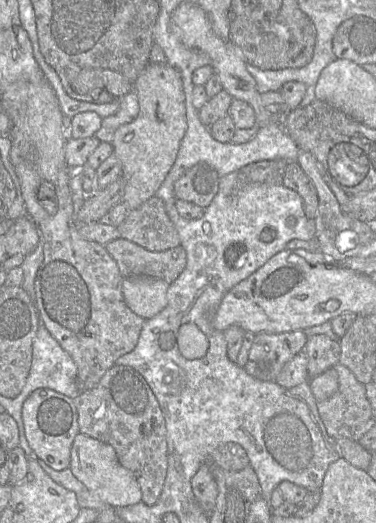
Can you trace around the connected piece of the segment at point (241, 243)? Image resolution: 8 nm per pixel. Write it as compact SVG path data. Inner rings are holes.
M192 96L191 97L185 97L185 104L186 104L186 119L187 119L187 131L181 140L181 144L179 147L179 151L177 153L176 160L168 173L167 177L165 178L164 182L160 186L160 188L157 190L155 196L159 197L165 205L166 212L174 224L178 235L180 237L181 246L185 249L186 255L187 255L187 263L186 267L183 270L183 272L179 275L179 277L169 285L169 289L167 290L167 305L166 307L158 313L156 316L154 316L151 319L145 320L139 339L136 347L129 353L119 357L116 360L115 365L119 366L128 366L133 369L135 369L137 372L139 372L142 377L146 380L147 384L149 385L150 389L152 390L154 396L156 397L160 409L163 413L165 424L166 424L166 439L167 439L167 445L170 446L171 454L173 460L173 467L176 468L176 470L180 471L179 477L181 476L182 481L185 480L185 478L191 480L193 476L198 471L199 467L204 464L208 463L210 461L210 454L212 451L220 446L221 444L226 443L237 443L246 451L246 454L250 461L250 466L255 471L260 487L261 487L261 496L264 498L266 502L269 502L270 497L272 495L272 492L274 489L278 487L278 485L282 481L290 481L294 484L297 484L299 486L302 486L306 488L309 492L316 492L321 489L321 486L323 484L323 479L325 477L325 474L328 470L328 467L331 463L338 460L340 457L340 450L336 443L336 439L329 436L327 433L327 430L325 428L325 425L319 415L318 409L317 409L317 400L315 399L314 395L312 394L312 391L310 389L310 384L308 382L303 382L293 388L284 388L279 386L275 381L261 381L258 380L252 376L250 376L244 369L244 367L240 367L236 364L236 362L232 362L229 360L227 356L227 342L224 337L224 334L222 331L219 331L214 328L213 326L213 317L215 315L215 312L217 308L219 307L224 295L232 289L234 286L239 284L241 281L247 279L249 276L251 276L254 272L256 272L260 267L262 267L270 258L275 256L277 253L283 251L286 249L287 244L294 239L299 240L312 240L316 238L316 230L314 225L314 220L310 220L306 217L305 211L304 211L304 202L303 199L300 197L300 195L290 189L285 187L283 184L281 185L269 185L269 184L261 184L261 183L251 183L247 184L246 186L239 186L239 179L237 176L237 171L240 170L242 167L263 161L263 160L285 160L287 163L290 162L297 162L299 148L295 144L295 142L291 139L291 137L288 135L288 133L285 131L283 125L282 125L282 119L281 117L275 117L268 125L261 127L256 134L256 136L251 139L247 143L243 144L233 144L233 143L221 143L217 140L215 140L209 130L209 127L206 127L199 119L198 116L198 110L194 107L192 103ZM198 163L207 163L208 165L212 166L220 176L219 181L219 189L216 194L216 196L213 198L211 204L204 209L204 214L199 219L194 220L187 220L180 216L176 209L176 197L174 194L174 185L178 179L180 179L189 169L191 169L193 166L197 165ZM264 230L272 230L274 232L274 238L271 242L263 242L260 238L261 233ZM233 251L237 251L238 253L242 254L244 257L240 257L237 264L239 266L233 267L233 263L231 262L231 254L233 254ZM187 323L193 323L195 324L208 338L209 341L209 348L206 353L206 355L203 358L196 359L196 360L188 360L184 358L178 348L177 344L177 337L179 329L182 325Z

